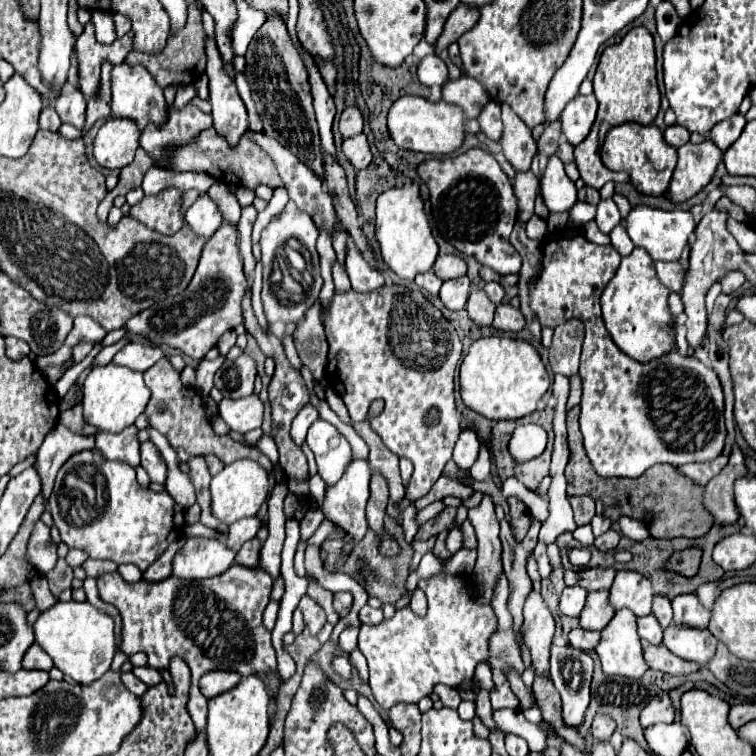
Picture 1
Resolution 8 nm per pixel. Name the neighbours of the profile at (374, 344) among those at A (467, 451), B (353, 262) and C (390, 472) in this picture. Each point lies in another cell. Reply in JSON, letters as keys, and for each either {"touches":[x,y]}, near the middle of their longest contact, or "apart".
{"A":{"touches":[454,443]},"B":{"touches":[367,292]},"C":{"touches":[381,440]}}

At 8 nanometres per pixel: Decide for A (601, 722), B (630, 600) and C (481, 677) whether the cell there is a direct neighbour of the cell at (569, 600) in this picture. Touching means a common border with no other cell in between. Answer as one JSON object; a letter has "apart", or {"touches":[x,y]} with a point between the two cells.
{"A":"apart","B":"apart","C":"apart"}

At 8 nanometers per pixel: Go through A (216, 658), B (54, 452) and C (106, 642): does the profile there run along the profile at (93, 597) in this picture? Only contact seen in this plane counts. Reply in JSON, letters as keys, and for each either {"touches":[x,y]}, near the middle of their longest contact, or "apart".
{"A":{"touches":[116,608]},"B":"apart","C":{"touches":[110,616]}}

